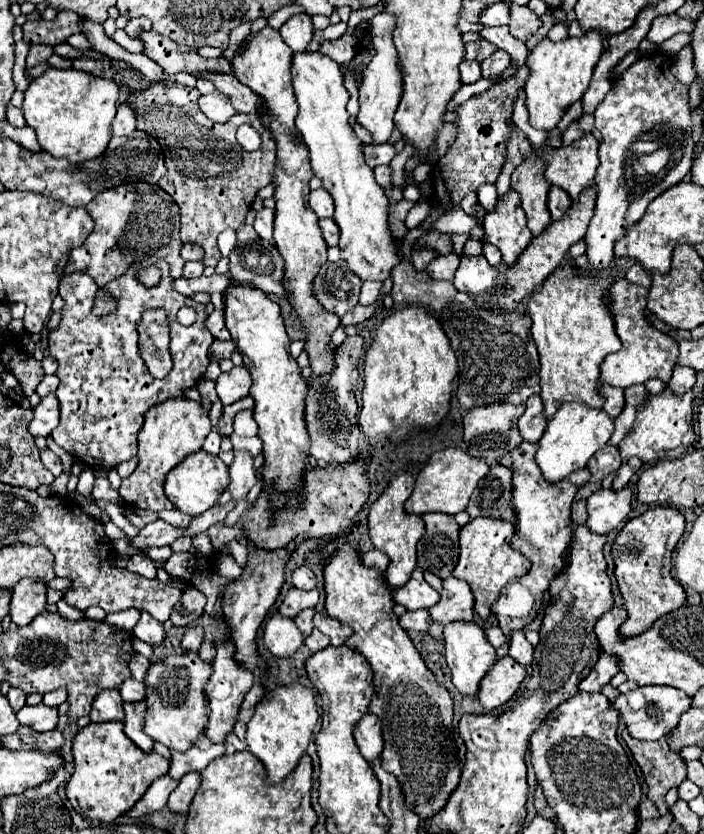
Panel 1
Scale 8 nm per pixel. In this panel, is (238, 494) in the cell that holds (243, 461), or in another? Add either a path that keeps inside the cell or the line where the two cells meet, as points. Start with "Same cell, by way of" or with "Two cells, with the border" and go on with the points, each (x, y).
Same cell, by way of (239, 477)

